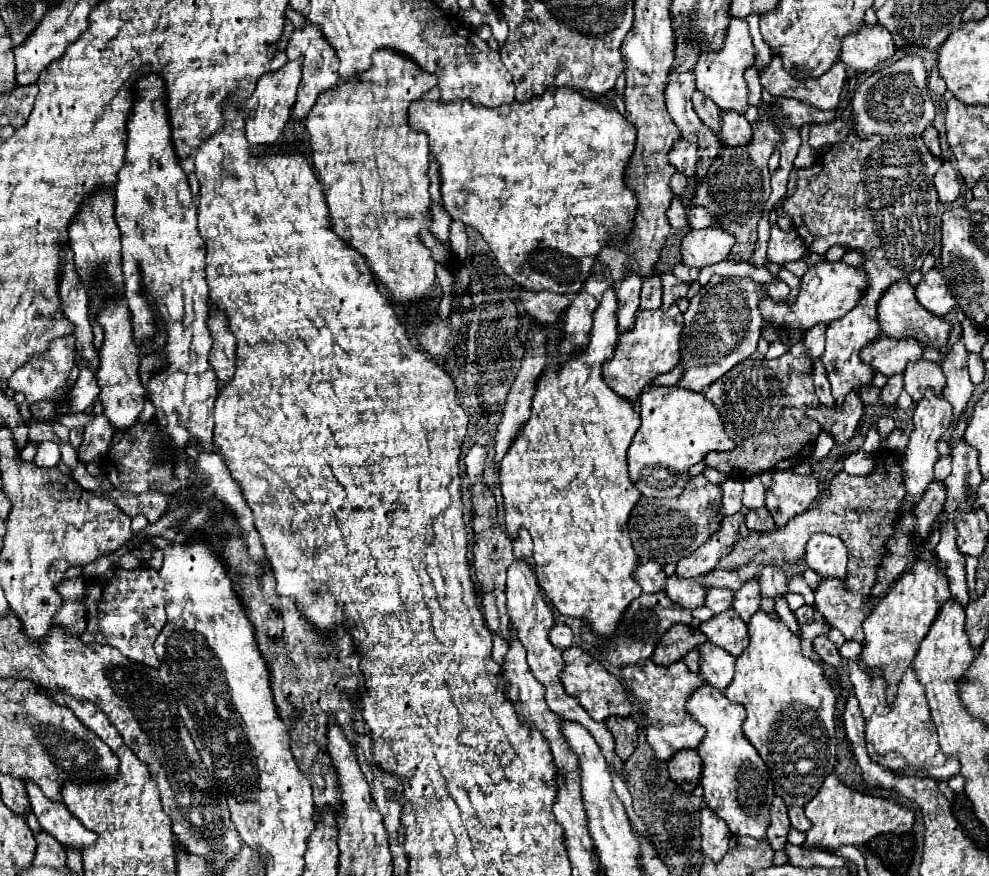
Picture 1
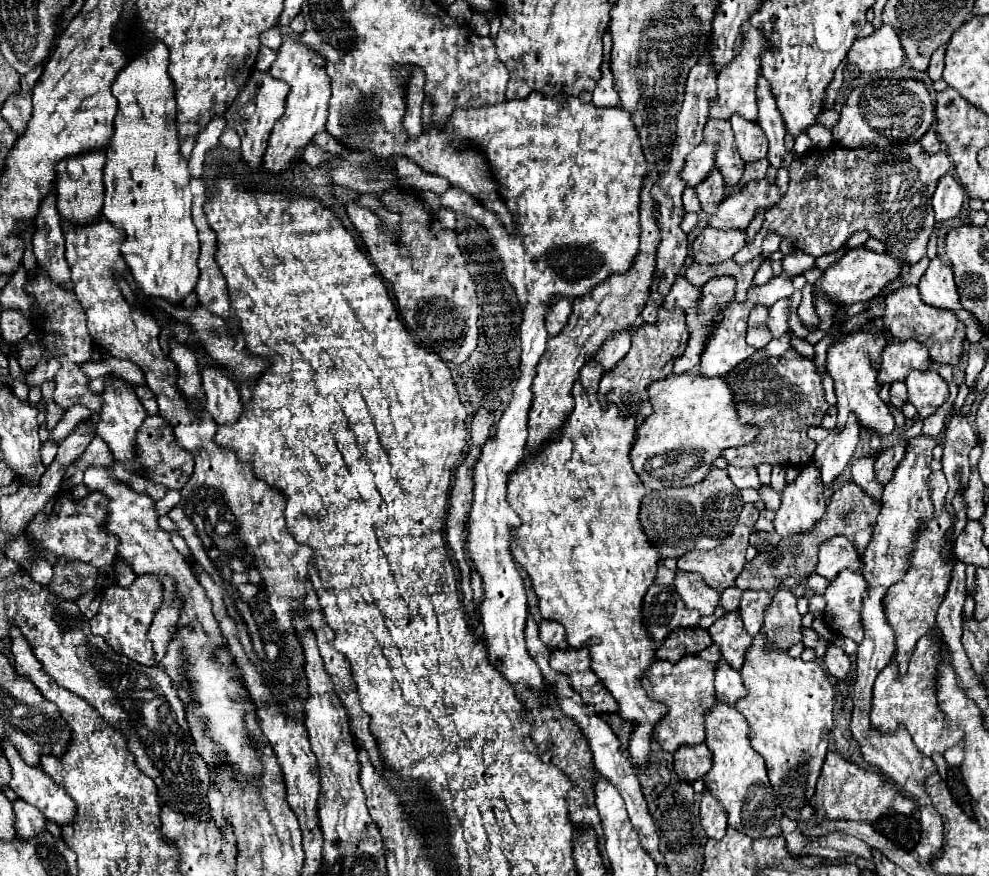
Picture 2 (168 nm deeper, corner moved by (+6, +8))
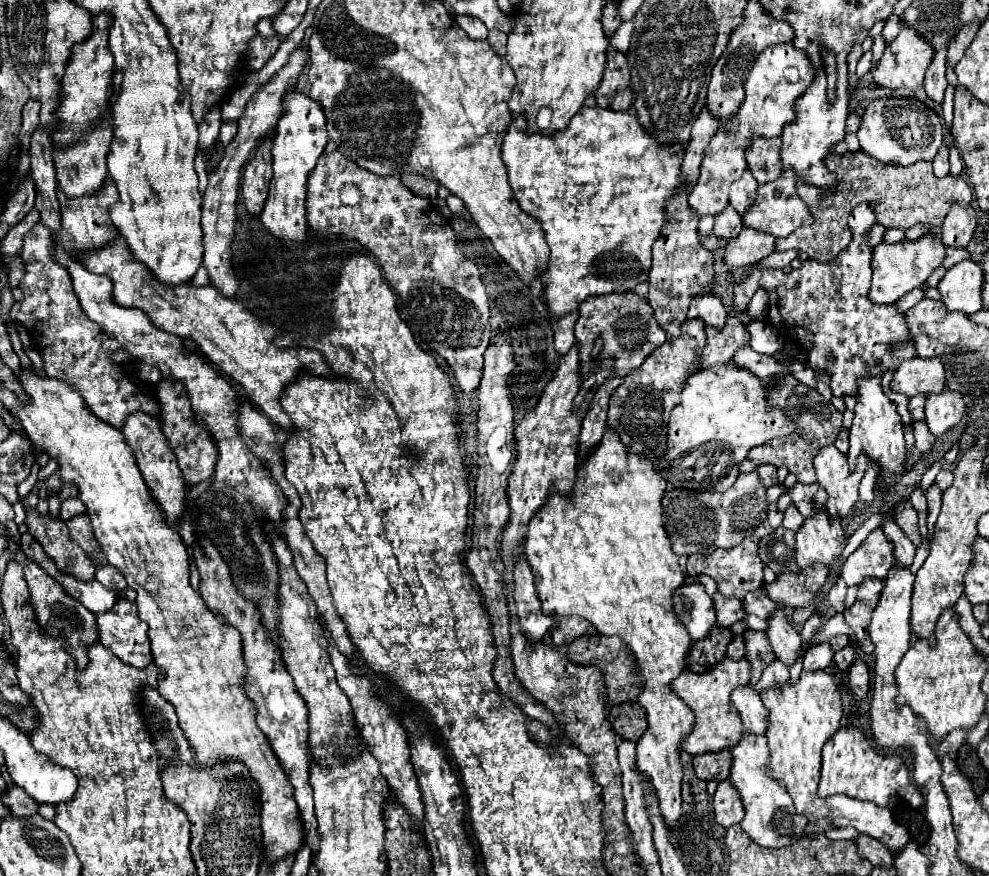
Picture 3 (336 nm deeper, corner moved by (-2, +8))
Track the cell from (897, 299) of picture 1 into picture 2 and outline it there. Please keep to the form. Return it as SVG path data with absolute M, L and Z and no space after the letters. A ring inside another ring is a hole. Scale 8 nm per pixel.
M903 285L903 287L895 289L893 293L887 295L885 303L887 303L885 317L883 317L885 327L895 339L899 339L899 341L915 339L915 341L923 343L929 349L931 359L935 359L937 363L955 365L959 361L961 343L965 339L965 329L953 311L943 311L943 309L923 303L915 285Z

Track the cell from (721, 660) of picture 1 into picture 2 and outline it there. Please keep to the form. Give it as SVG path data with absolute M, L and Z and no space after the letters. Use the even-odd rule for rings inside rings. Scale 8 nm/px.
M719 659L717 669L715 669L715 693L717 699L723 703L733 705L737 699L745 697L745 687L739 671L731 669L727 661Z

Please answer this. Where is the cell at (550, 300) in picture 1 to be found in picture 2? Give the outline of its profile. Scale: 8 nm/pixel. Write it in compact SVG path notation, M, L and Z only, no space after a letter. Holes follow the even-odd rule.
M557 297L557 301L553 301L553 305L549 305L547 317L545 317L549 335L557 335L563 329L569 313L571 313L571 303L567 297Z

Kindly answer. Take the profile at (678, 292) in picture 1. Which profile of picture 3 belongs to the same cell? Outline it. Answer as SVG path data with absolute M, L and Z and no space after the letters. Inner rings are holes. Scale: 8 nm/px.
M699 295L691 301L689 319L701 319L705 325L721 331L727 321L727 311L717 295Z

